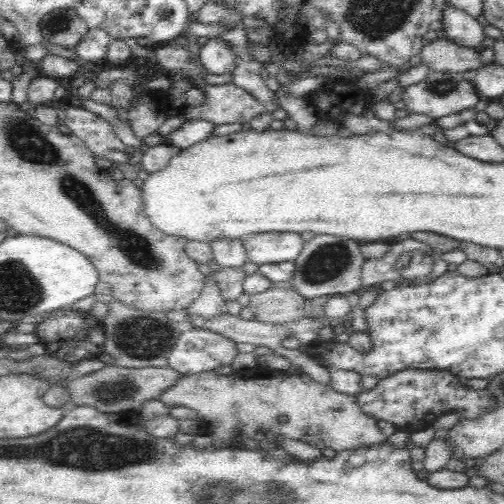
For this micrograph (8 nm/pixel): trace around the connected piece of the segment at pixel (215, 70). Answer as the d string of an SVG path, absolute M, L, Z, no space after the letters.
M220 37L208 39L206 44L201 46L199 58L209 74L232 73L239 60L231 45Z

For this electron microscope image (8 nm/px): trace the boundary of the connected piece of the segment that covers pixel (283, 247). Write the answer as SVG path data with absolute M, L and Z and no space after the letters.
M260 232L242 238L249 262L278 264L298 258L305 241L295 232Z

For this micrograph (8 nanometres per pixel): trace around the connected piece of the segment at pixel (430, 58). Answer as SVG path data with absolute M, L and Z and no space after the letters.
M437 38L427 42L417 60L430 71L461 74L484 66L480 53L480 50L460 47L448 38Z

